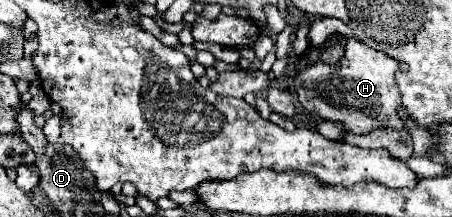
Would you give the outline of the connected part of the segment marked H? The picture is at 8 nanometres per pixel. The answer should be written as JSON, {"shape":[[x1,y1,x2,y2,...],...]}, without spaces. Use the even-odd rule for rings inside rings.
{"shape":[[345,38,345,52,337,64,317,60,293,76,293,90,301,106,319,116,321,120,341,124,345,132,367,134,375,128,403,128,403,120,397,116,401,96,395,84,395,60,387,54,367,48,357,38]]}

